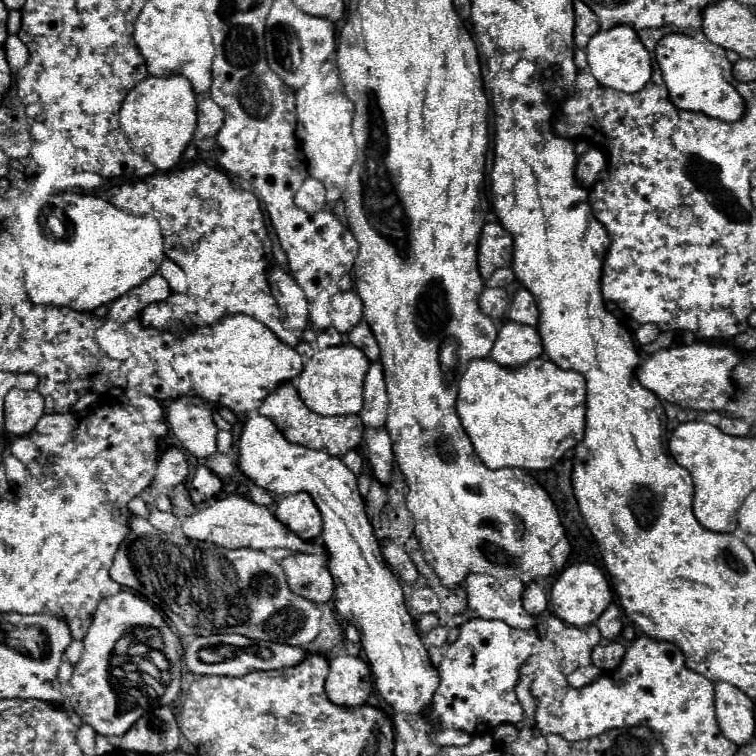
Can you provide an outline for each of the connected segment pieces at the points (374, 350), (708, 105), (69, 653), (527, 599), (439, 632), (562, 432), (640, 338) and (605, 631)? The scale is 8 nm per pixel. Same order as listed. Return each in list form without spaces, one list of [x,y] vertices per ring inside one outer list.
[[[364,321],[350,331],[350,341],[352,341],[354,347],[362,349],[362,353],[366,353],[366,357],[368,357],[370,361],[378,361],[378,359],[380,359],[378,341],[376,341],[376,337],[372,335],[370,327],[368,327]]]
[[[670,33],[656,45],[654,55],[668,89],[668,97],[678,109],[700,111],[708,117],[716,117],[722,121],[736,121],[743,115],[745,103],[742,97],[724,79],[720,63],[716,61],[714,53],[706,49],[704,43],[686,33]]]
[[[74,639],[74,641],[70,643],[70,647],[66,649],[66,659],[68,659],[72,665],[76,665],[76,663],[82,659],[82,641]]]
[[[536,583],[526,585],[526,593],[522,593],[522,607],[534,617],[546,609],[546,597]]]
[[[434,627],[432,631],[428,631],[426,635],[424,635],[424,643],[426,643],[426,647],[440,647],[442,643],[446,641],[446,629],[444,627]]]
[[[488,357],[472,359],[464,377],[460,379],[460,399],[456,403],[462,427],[466,429],[474,453],[490,469],[520,467],[520,469],[546,469],[562,455],[576,447],[584,437],[584,411],[586,411],[586,379],[574,369],[560,369],[548,359],[536,357],[520,367],[504,367]]]
[[[646,323],[646,325],[642,325],[638,331],[634,332],[634,337],[639,345],[644,346],[656,339],[658,331],[660,331],[658,325],[654,325],[654,323]]]
[[[610,605],[602,617],[596,621],[600,633],[606,637],[606,639],[614,639],[616,635],[620,635],[620,619],[618,619],[618,609],[616,605]]]

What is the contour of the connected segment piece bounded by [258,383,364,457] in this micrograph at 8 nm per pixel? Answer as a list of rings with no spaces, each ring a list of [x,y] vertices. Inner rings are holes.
[[[284,383],[278,389],[274,389],[260,405],[258,409],[262,415],[270,417],[274,425],[278,425],[278,431],[290,441],[304,445],[308,449],[320,449],[334,457],[344,457],[350,449],[358,449],[364,441],[364,423],[360,415],[340,415],[340,417],[324,417],[314,411],[310,411],[302,399],[298,397],[292,383]]]

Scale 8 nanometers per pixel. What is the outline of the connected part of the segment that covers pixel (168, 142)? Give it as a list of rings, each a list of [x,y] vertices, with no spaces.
[[[172,73],[168,77],[154,77],[154,75],[144,77],[138,85],[134,85],[134,89],[130,89],[130,93],[126,93],[126,97],[122,101],[120,129],[126,133],[132,149],[136,153],[144,155],[146,159],[150,159],[156,170],[167,171],[175,167],[182,157],[184,147],[188,146],[188,141],[192,139],[192,133],[196,129],[196,95],[194,95],[190,81],[186,77],[182,77],[180,73]]]

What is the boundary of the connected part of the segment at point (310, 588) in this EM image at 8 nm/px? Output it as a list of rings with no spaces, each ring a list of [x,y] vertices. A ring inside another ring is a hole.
[[[294,553],[280,561],[286,571],[288,585],[300,597],[314,603],[326,603],[334,593],[332,577],[326,569],[324,555],[316,553]]]

